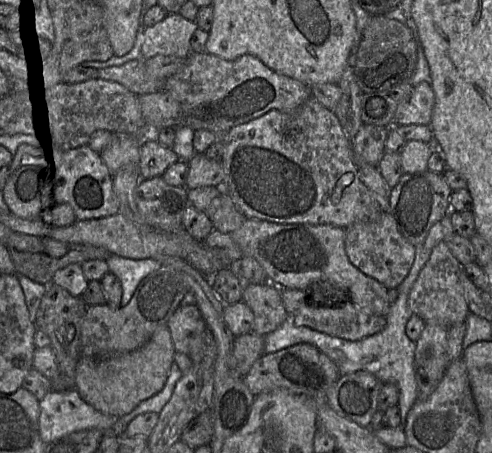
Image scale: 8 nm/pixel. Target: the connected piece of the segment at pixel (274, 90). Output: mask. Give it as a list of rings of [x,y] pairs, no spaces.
[[[206,52],[191,53],[184,67],[166,80],[161,92],[169,93],[180,103],[187,126],[195,131],[206,129],[213,133],[228,133],[233,127],[254,120],[270,110],[290,113],[312,96],[309,86],[271,70],[253,55],[245,54],[235,60],[225,60]]]

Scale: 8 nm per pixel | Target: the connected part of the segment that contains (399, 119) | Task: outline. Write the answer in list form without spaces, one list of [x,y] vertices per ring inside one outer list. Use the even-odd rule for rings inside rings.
[[[421,82],[414,86],[410,99],[401,103],[394,116],[396,125],[429,125],[435,105],[435,94],[431,85]]]

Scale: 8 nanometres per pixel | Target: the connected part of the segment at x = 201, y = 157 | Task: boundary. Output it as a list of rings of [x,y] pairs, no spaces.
[[[203,153],[195,155],[187,162],[189,167],[186,188],[188,190],[220,184],[225,173],[221,162],[210,160]]]

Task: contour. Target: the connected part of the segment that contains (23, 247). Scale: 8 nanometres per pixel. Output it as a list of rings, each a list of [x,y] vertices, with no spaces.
[[[11,231],[4,244],[10,253],[16,274],[50,285],[54,274],[70,264],[82,264],[88,260],[107,260],[111,254],[107,249],[86,243],[57,240],[50,236],[37,236]]]

